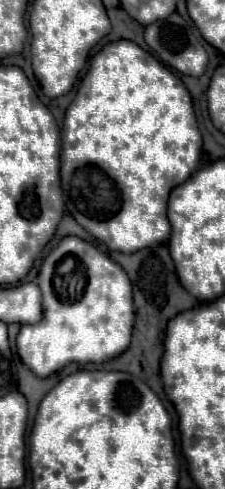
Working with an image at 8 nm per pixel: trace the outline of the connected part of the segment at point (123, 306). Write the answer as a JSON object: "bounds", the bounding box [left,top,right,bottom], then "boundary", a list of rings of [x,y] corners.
{"bounds":[17,237,135,377],"boundary":[[[65,237],[61,243],[47,255],[37,275],[37,285],[43,293],[43,319],[35,325],[23,325],[17,335],[17,353],[21,361],[37,375],[49,377],[63,369],[69,363],[103,363],[121,355],[131,341],[131,329],[135,321],[133,311],[133,287],[123,267],[117,265],[111,257],[101,253],[89,241],[79,237]]]}

